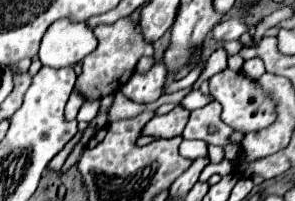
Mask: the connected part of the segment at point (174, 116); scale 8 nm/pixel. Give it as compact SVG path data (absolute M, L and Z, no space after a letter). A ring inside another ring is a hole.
M175 105L173 111L153 117L143 127L143 135L151 135L151 137L175 137L175 135L181 135L187 119L189 119L189 111L185 107L181 107L181 105Z

